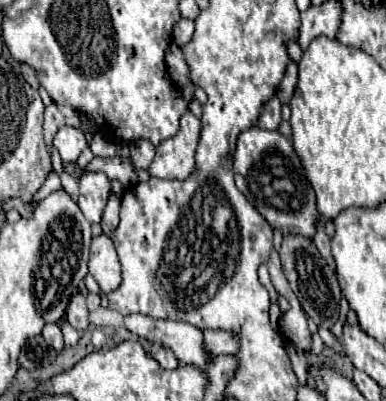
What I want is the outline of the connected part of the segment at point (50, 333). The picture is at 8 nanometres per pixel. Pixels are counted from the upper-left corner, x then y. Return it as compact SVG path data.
M46 325L42 331L42 337L52 349L56 349L56 351L64 349L64 337L60 333L60 325Z

